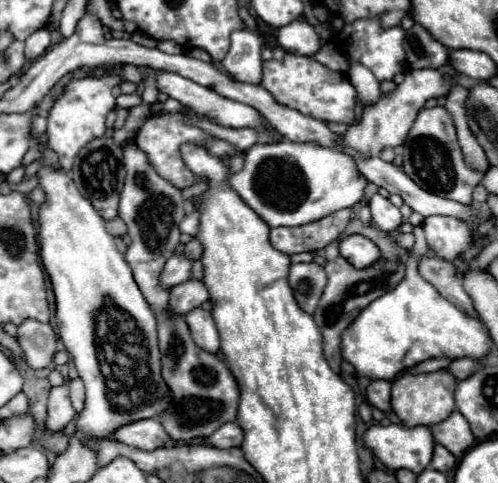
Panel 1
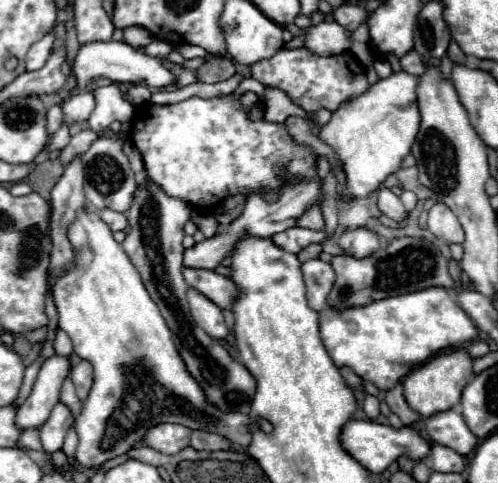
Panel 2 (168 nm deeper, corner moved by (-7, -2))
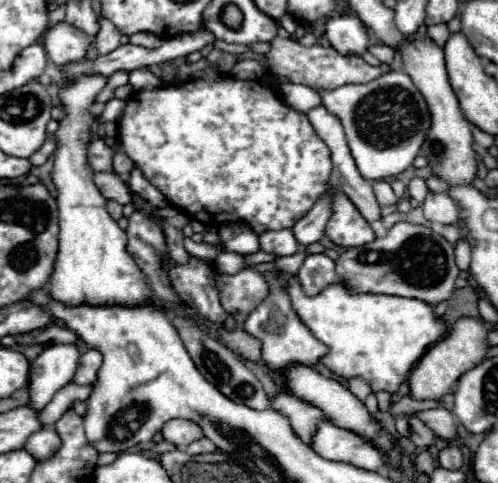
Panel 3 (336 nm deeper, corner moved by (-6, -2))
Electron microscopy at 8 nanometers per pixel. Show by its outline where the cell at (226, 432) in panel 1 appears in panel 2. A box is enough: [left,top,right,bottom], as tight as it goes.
[190,431,232,451]

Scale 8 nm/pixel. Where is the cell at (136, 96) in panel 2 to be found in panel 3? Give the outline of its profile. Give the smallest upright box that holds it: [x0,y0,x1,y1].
[129,69,161,91]

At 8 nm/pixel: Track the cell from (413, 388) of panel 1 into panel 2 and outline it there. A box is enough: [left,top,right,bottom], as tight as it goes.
[404,349,474,419]

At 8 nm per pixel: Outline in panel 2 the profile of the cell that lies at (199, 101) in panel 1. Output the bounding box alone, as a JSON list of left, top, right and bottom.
[74,41,185,89]

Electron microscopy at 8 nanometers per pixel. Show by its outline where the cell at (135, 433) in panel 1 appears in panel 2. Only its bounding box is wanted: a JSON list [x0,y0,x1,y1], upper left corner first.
[142,423,190,455]

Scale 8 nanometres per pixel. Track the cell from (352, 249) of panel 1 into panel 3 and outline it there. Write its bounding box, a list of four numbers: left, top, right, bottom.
[117,77,375,247]

